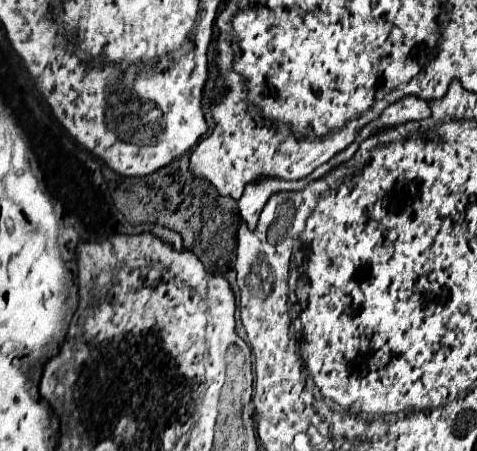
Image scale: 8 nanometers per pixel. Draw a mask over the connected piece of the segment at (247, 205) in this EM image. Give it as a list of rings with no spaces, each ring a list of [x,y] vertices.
[[[307,176],[301,180],[277,180],[277,178],[261,178],[257,182],[253,180],[245,186],[243,196],[239,198],[239,214],[247,222],[249,230],[253,230],[265,202],[269,200],[269,194],[277,190],[301,190],[305,184],[309,184]]]

